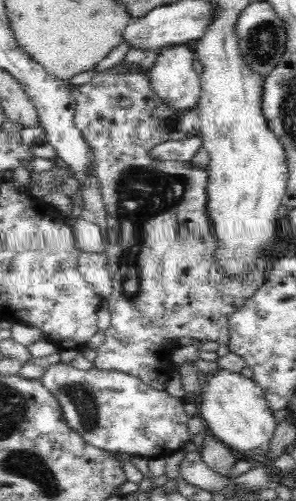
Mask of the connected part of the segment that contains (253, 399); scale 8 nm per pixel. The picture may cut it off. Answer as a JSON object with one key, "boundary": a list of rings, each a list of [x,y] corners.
{"boundary":[[[221,370],[209,380],[209,386],[199,395],[197,412],[206,423],[206,431],[232,449],[237,456],[247,458],[247,452],[253,450],[259,450],[262,454],[275,437],[278,426],[275,411],[269,409],[265,393],[255,382]]]}

